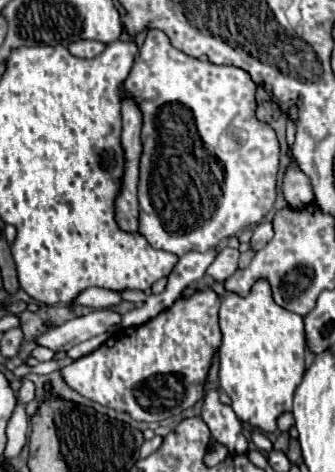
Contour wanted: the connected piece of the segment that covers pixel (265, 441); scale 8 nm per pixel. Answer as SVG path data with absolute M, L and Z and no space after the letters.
M259 431L253 432L251 438L255 446L259 448L258 450L263 452L269 452L272 450L273 448L272 442L263 433Z

